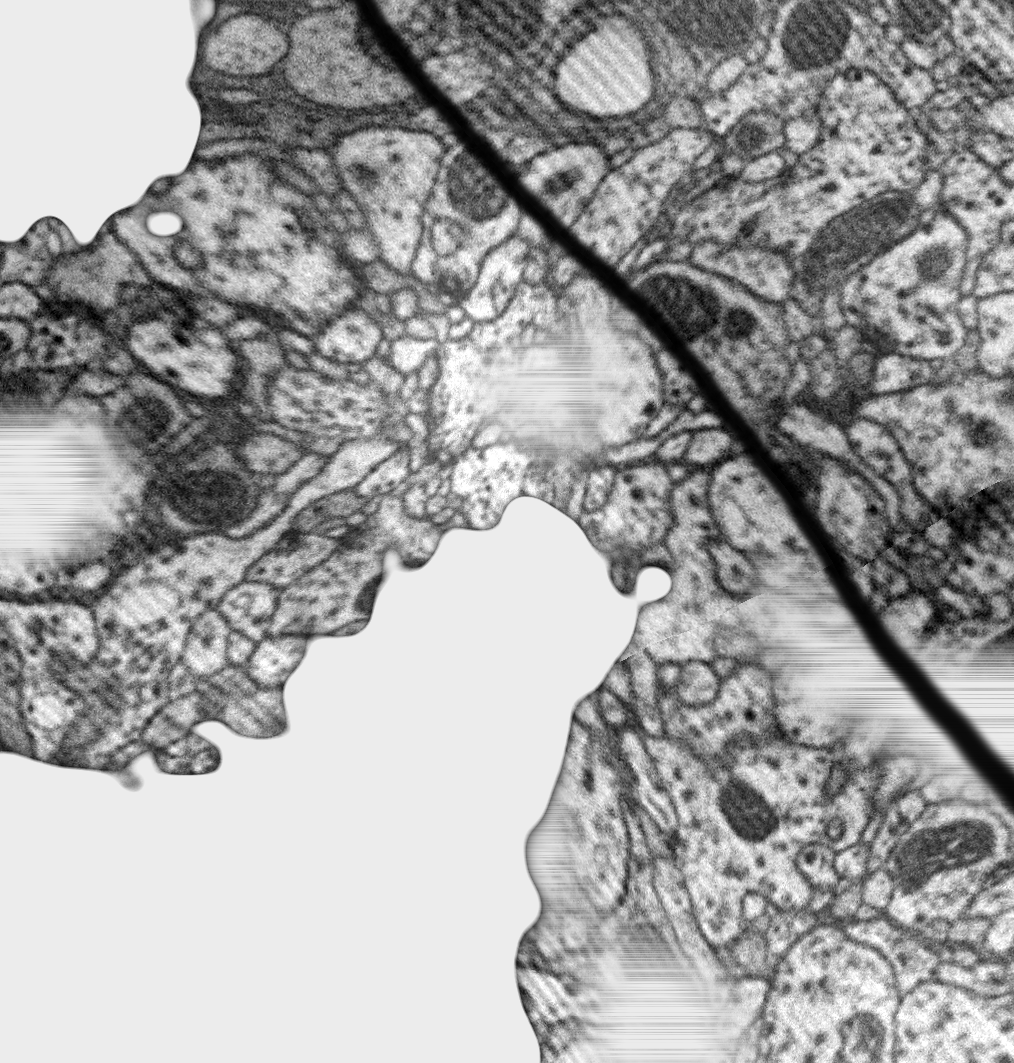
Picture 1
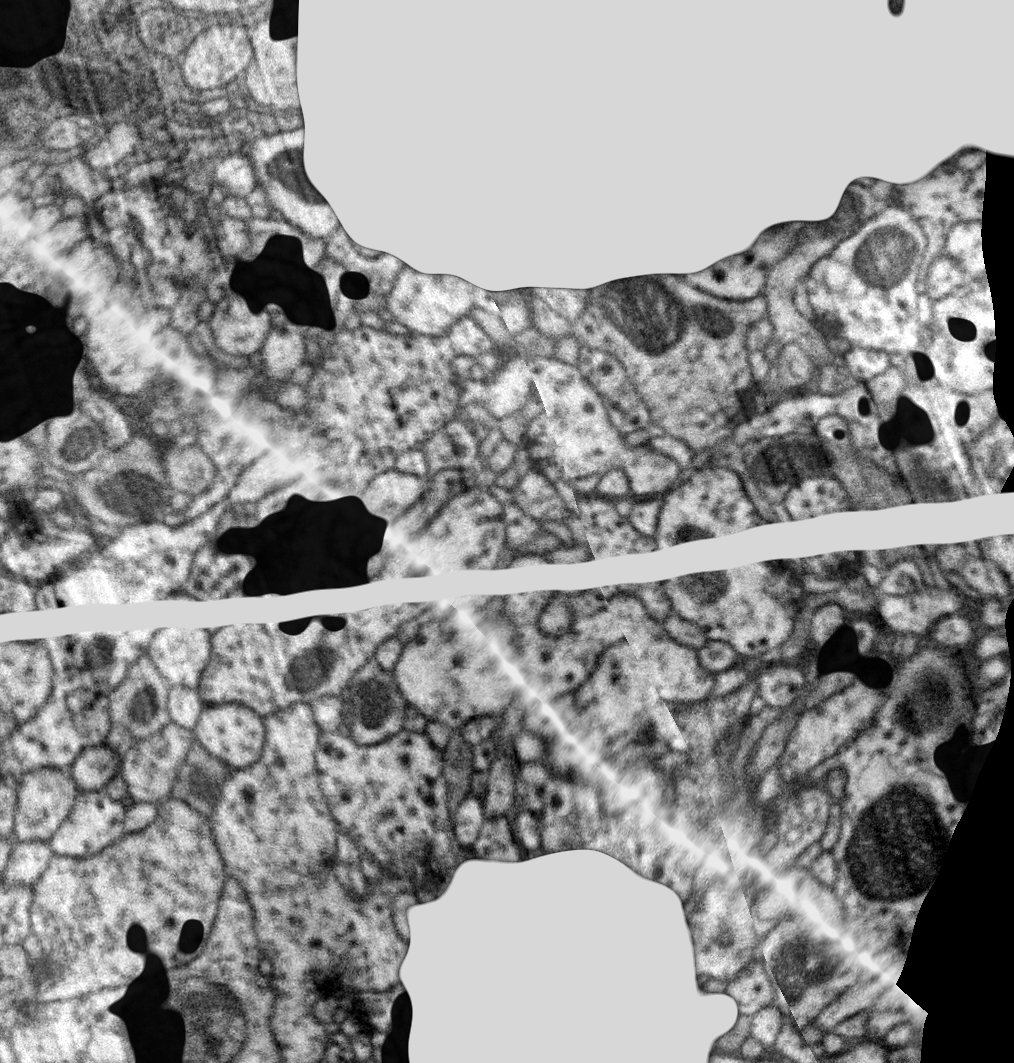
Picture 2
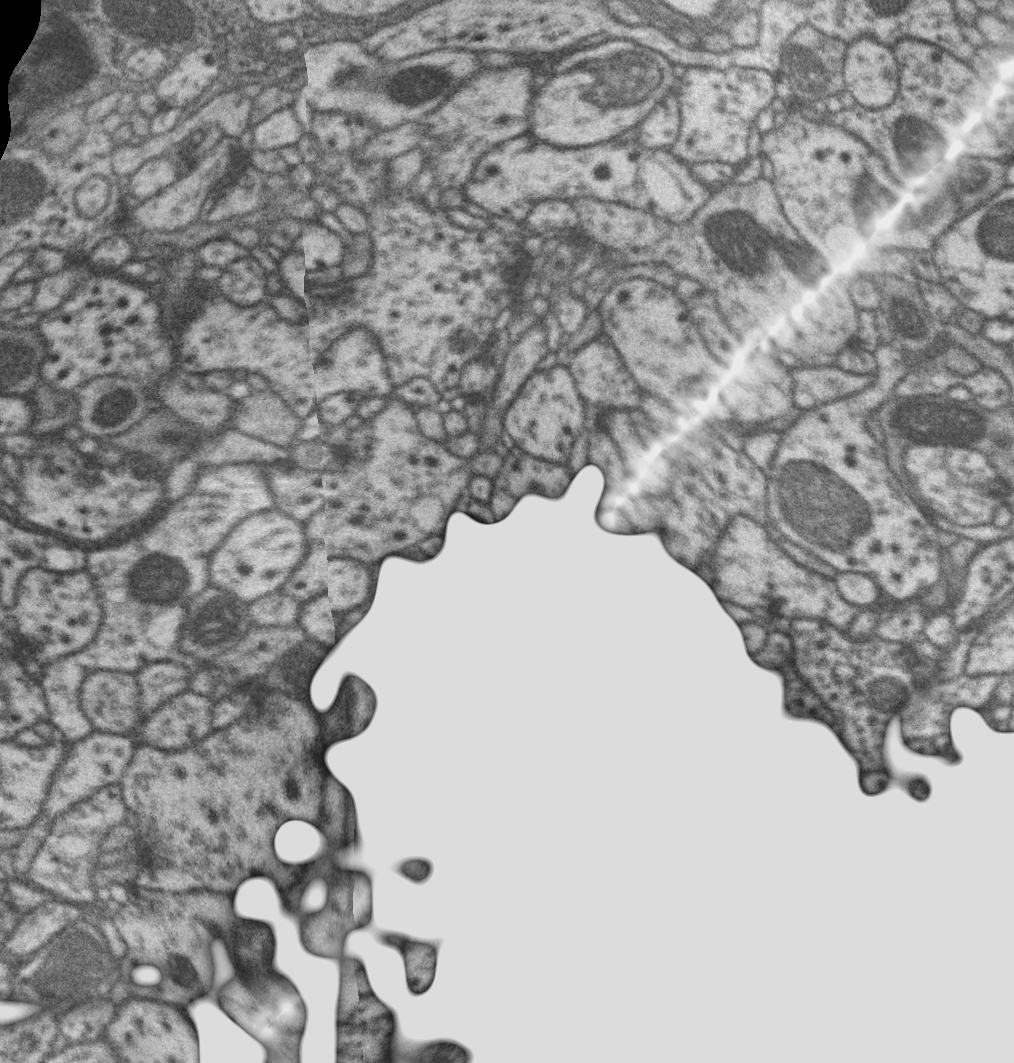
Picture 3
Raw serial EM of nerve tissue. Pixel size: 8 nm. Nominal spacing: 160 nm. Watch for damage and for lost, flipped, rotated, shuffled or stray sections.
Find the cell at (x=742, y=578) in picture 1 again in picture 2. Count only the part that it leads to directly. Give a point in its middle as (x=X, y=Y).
(x=600, y=542)

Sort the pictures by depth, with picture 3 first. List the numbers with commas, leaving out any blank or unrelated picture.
3, 2, 1

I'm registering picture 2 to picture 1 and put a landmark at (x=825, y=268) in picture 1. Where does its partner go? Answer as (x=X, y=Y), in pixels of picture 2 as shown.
(x=787, y=262)

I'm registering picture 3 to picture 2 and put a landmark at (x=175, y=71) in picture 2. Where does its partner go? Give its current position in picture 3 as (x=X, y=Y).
(x=241, y=5)

